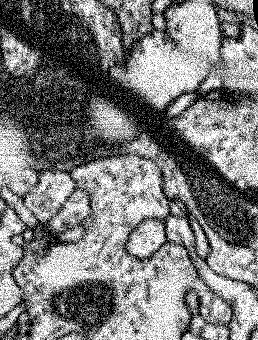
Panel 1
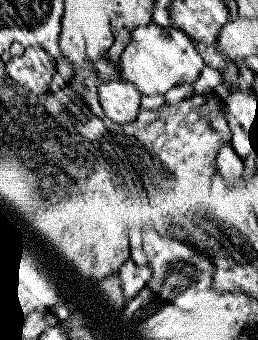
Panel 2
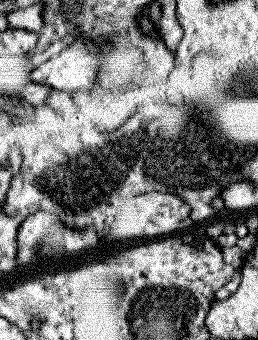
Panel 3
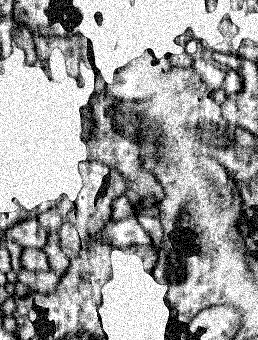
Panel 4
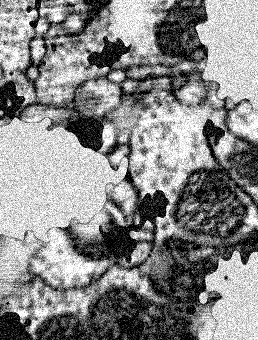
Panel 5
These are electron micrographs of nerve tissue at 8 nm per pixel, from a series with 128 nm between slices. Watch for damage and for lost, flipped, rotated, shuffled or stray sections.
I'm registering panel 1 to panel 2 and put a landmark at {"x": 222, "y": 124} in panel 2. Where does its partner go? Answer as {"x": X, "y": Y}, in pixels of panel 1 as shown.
{"x": 235, "y": 125}

